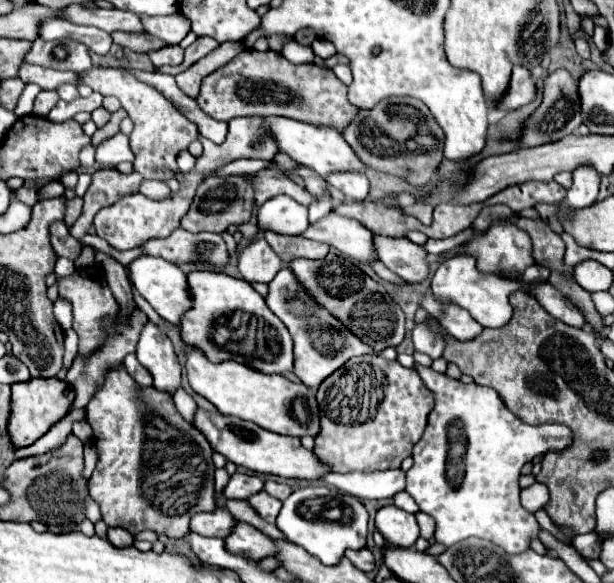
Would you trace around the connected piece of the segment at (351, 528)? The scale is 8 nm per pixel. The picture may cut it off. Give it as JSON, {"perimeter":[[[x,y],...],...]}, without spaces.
{"perimeter":[[[307,486],[295,490],[285,502],[277,518],[277,528],[293,542],[303,546],[325,566],[341,562],[345,550],[361,550],[367,542],[367,510],[355,496],[341,496],[327,486]]]}

